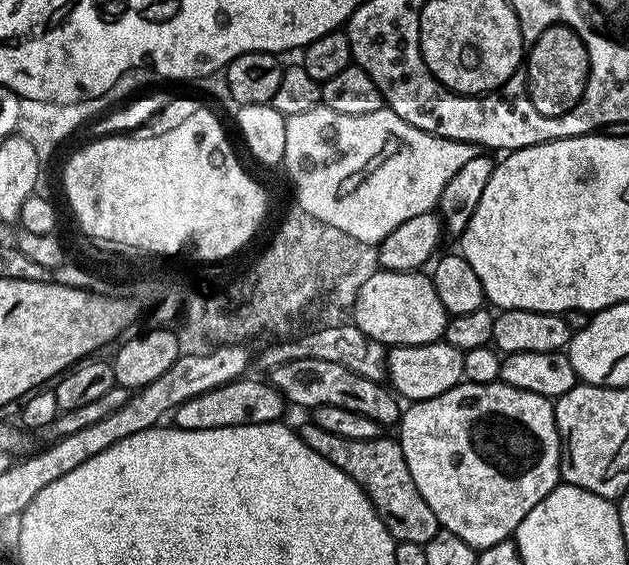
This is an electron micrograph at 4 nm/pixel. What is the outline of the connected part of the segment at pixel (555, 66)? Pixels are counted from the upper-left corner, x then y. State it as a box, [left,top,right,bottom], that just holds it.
[525,24,588,116]

